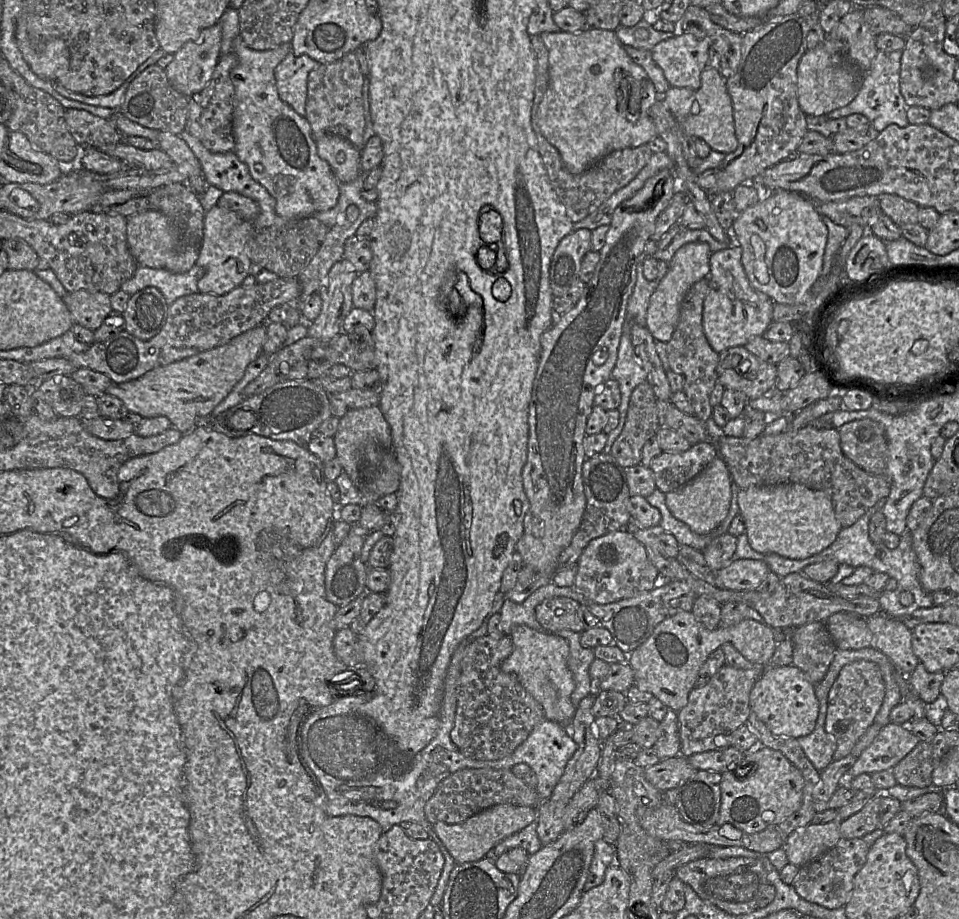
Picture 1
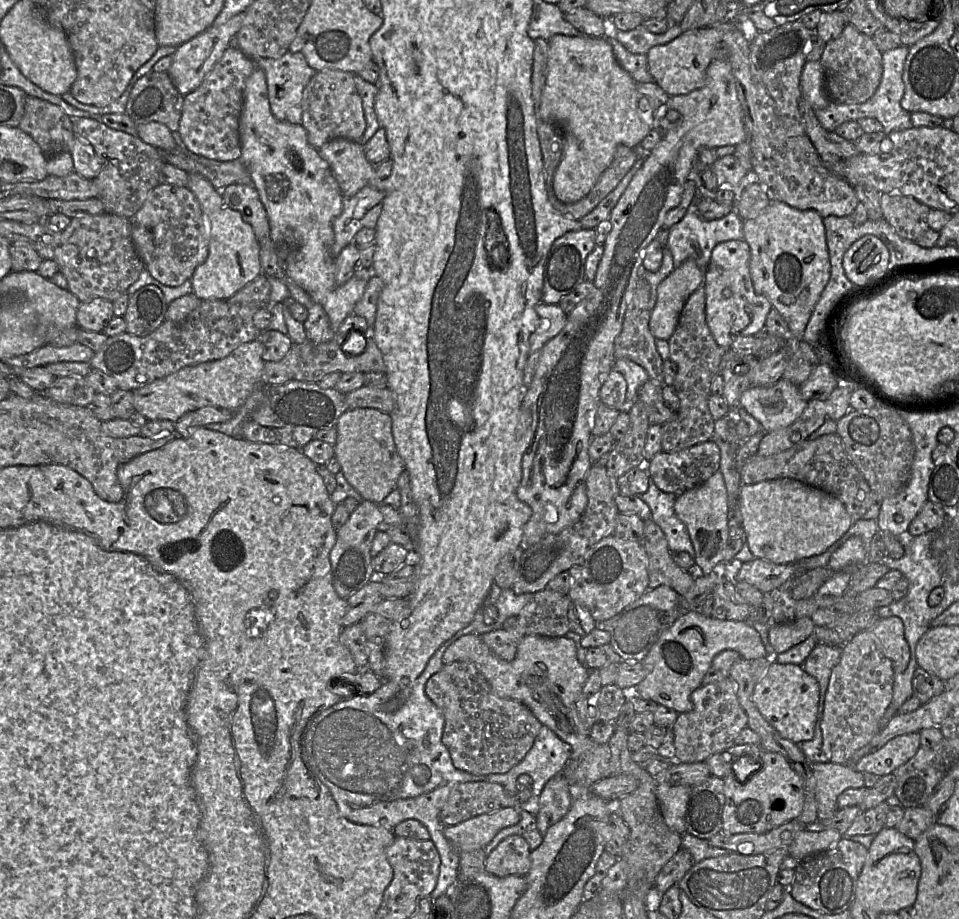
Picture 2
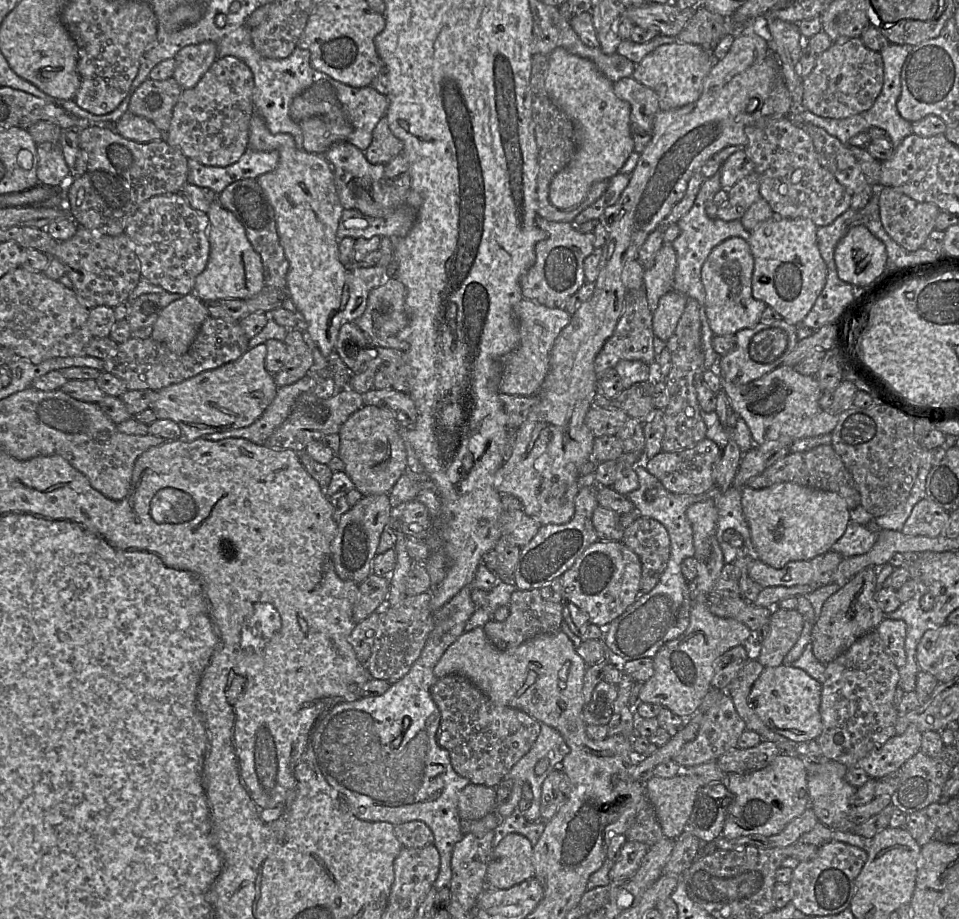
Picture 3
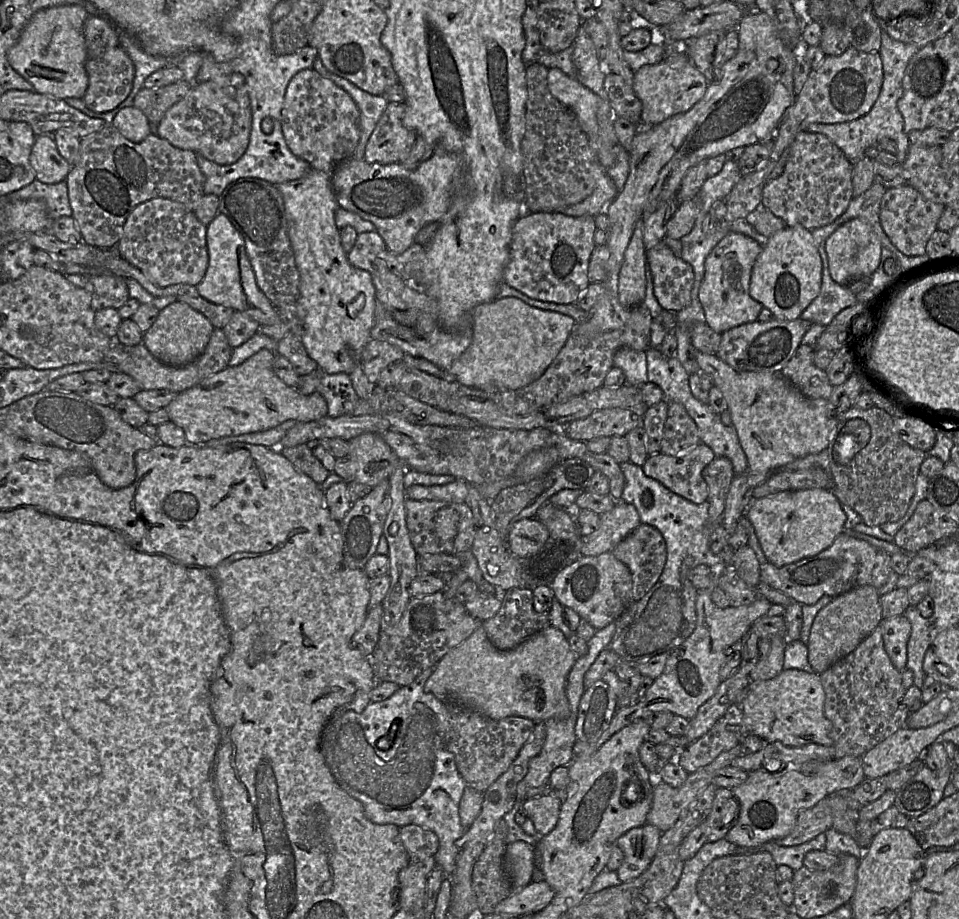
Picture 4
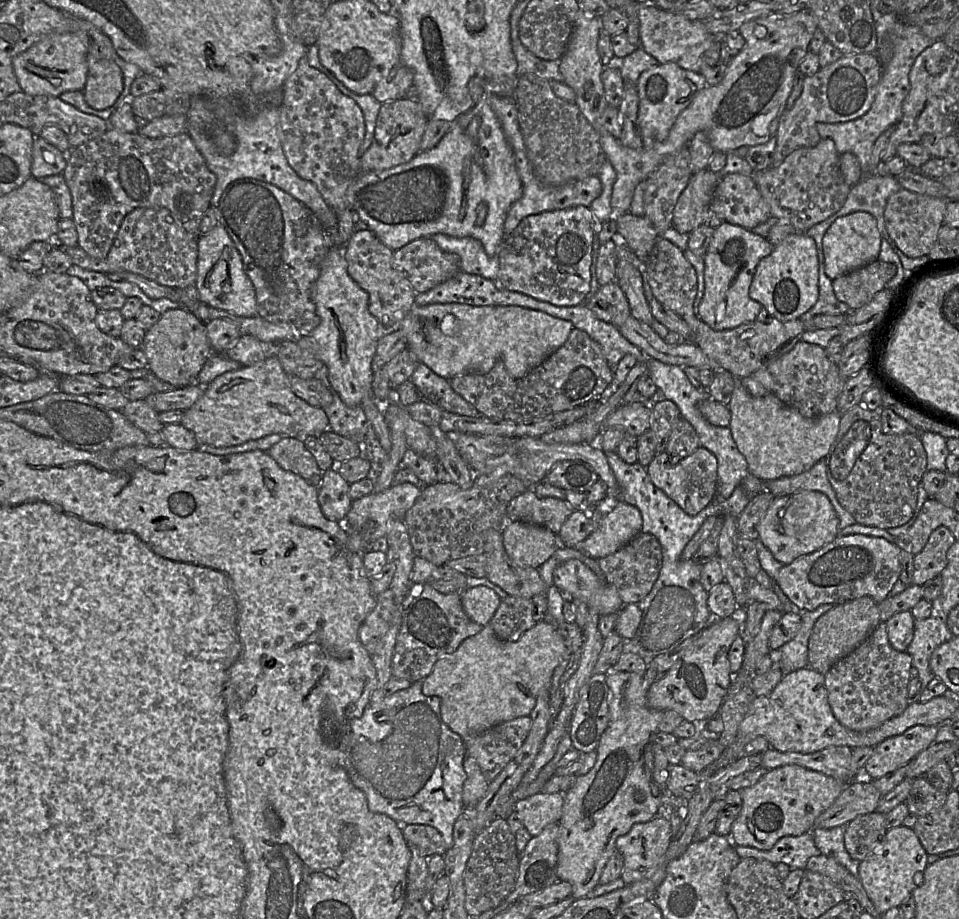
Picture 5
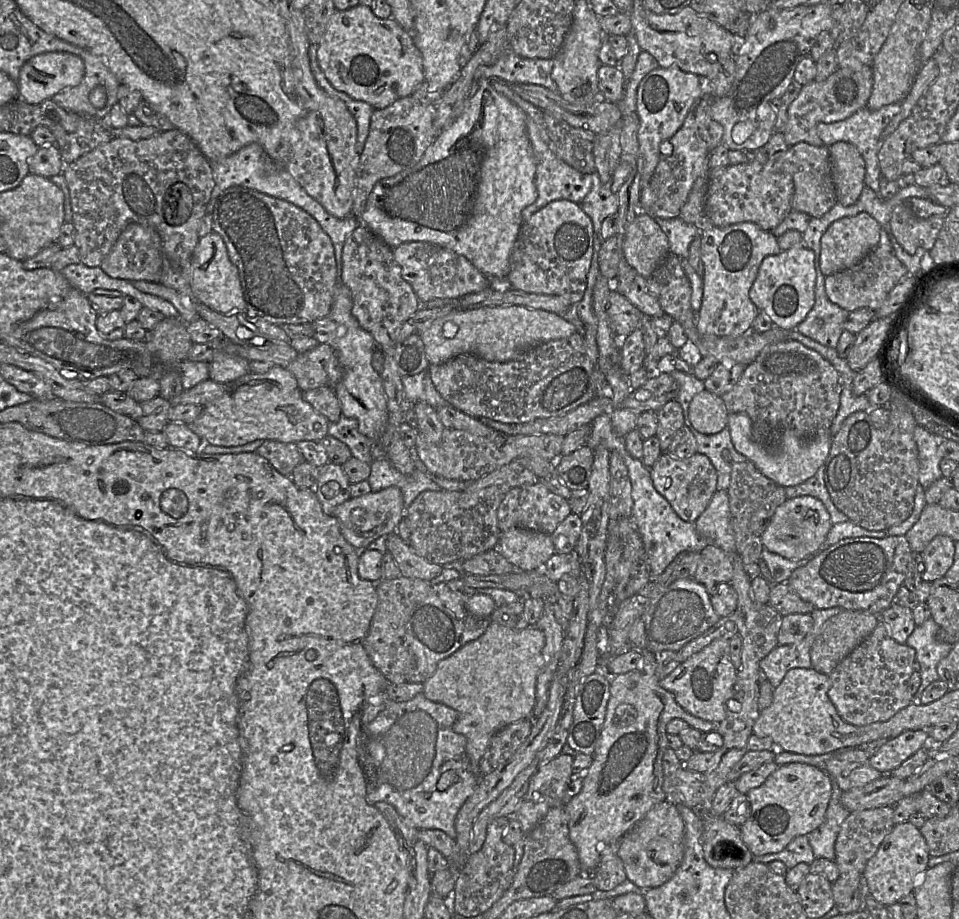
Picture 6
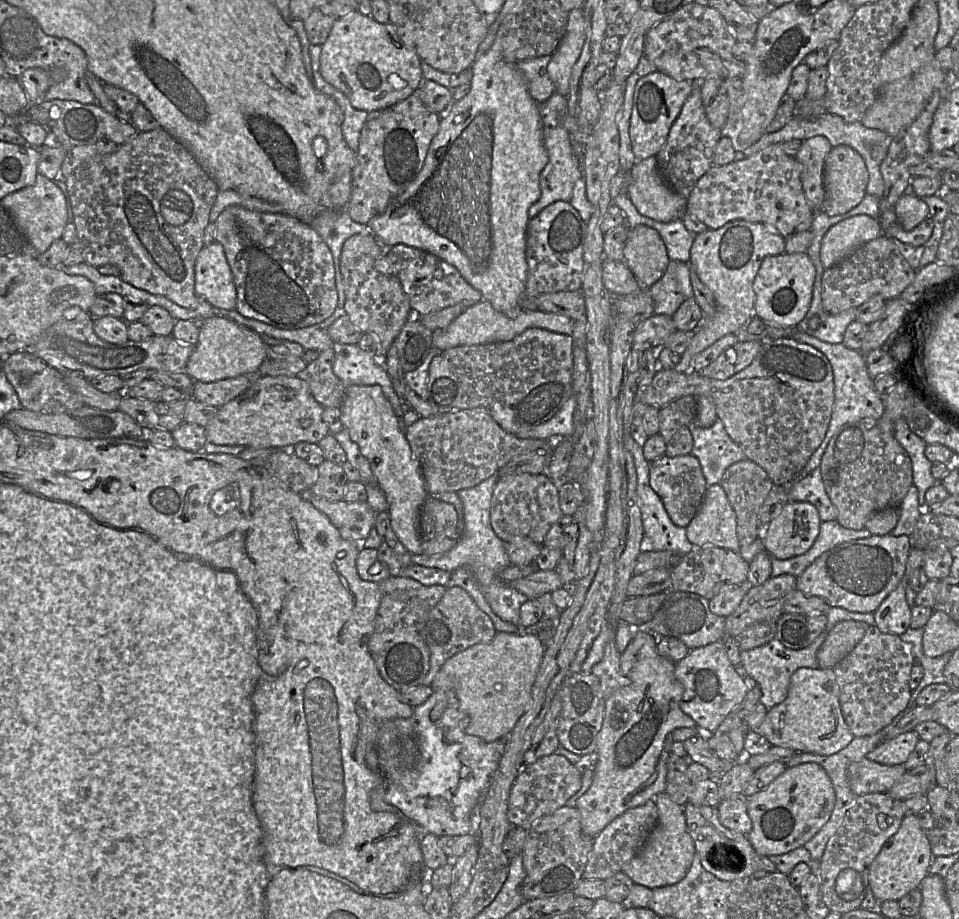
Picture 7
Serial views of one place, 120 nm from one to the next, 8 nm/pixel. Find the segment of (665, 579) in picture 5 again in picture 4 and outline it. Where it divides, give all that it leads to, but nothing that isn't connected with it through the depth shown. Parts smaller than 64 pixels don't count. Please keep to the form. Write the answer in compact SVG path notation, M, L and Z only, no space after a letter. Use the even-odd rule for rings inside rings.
M631 461L620 464L625 485L620 500L634 505L641 523L657 528L663 535L667 547L667 559L663 572L656 584L635 602L636 611L625 627L616 627L609 645L620 656L620 660L644 663L652 657L670 652L681 645L695 630L697 622L696 599L698 590L689 579L690 571L698 565L712 569L716 581L722 573L724 559L710 550L709 540L714 530L722 525L721 519L715 523L708 521L708 500L695 504L667 489L658 481L645 475L643 468ZM645 492L651 492L654 503L647 507L642 502Z

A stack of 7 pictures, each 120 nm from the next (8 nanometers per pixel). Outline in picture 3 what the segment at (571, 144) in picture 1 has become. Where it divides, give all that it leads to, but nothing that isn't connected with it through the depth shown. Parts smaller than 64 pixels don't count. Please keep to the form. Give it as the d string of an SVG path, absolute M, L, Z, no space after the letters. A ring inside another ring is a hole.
M557 47L549 54L548 65L547 94L573 123L577 143L571 161L552 179L549 199L558 209L570 210L584 201L593 184L619 174L634 151L630 132L631 107L616 96L613 82L591 60Z

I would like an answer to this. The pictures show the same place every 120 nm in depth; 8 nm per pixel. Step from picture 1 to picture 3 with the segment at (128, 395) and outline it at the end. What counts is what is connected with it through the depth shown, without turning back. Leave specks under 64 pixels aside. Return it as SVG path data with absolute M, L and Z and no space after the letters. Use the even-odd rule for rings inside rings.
M262 343L246 350L237 360L167 386L158 391L151 408L158 419L176 422L186 441L250 426L271 404L278 390L273 375L265 368L266 353L266 344Z

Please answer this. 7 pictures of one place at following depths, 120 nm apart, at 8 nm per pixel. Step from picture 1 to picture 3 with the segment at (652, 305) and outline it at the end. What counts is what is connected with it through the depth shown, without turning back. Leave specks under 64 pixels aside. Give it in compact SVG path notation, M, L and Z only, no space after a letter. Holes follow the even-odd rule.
M675 290L668 291L659 299L652 319L655 336L666 342L673 335L687 299L686 295Z

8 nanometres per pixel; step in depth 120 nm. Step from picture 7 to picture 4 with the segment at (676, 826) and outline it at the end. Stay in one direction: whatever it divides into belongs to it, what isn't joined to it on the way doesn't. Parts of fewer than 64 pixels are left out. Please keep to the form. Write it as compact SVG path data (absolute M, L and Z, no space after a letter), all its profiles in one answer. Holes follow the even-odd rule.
M645 824L621 835L617 846L624 853L624 860L616 873L621 883L639 877L654 859L662 832L655 826Z

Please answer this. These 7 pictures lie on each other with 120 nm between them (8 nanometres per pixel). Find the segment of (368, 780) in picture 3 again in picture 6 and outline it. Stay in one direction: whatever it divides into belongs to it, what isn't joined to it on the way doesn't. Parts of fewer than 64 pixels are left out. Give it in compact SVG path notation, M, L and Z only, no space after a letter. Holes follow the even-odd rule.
M419 693L406 702L388 701L386 708L371 723L364 727L361 724L362 745L376 769L375 786L367 792L367 802L371 805L387 802L415 828L439 829L456 840L456 816L481 778L471 770L466 754L466 737L452 729L457 718L458 713L454 709L430 701Z

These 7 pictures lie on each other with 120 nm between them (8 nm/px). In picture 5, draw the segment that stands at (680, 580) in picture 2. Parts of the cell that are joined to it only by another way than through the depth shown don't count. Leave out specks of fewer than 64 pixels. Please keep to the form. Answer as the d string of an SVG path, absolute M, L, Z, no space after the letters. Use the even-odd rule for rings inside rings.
M640 532L615 553L599 558L602 579L615 586L624 604L640 602L652 589L663 561L662 547L658 539Z

